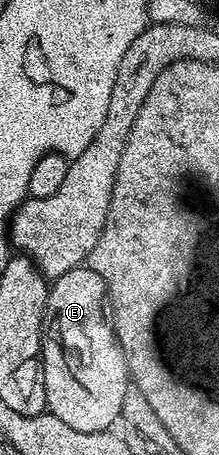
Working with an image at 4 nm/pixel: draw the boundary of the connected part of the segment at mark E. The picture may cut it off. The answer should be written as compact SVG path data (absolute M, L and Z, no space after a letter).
M87 264L75 266L70 272L51 279L48 287L46 325L42 335L42 365L47 413L70 424L74 432L108 432L117 425L122 412L122 400L126 400L130 389L128 361L110 317L108 285L104 283L102 276L98 276L98 272L94 272Z

